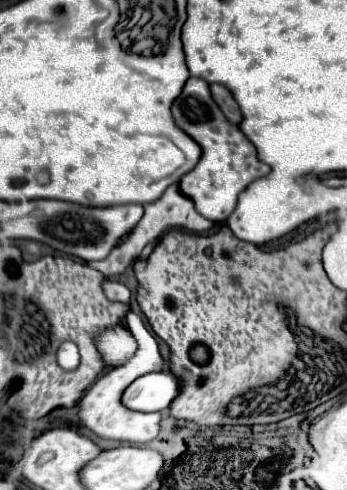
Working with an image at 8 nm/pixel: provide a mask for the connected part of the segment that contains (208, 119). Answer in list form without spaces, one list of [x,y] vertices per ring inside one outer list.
[[[191,77],[179,97],[171,105],[175,125],[201,145],[199,163],[181,177],[181,191],[195,203],[195,209],[213,223],[223,223],[235,211],[239,193],[253,181],[269,175],[269,167],[255,155],[255,147],[245,139],[237,125],[231,125],[211,99],[209,85],[203,79]]]

